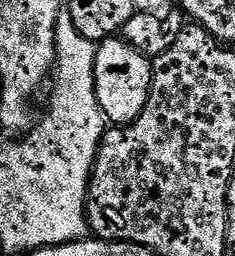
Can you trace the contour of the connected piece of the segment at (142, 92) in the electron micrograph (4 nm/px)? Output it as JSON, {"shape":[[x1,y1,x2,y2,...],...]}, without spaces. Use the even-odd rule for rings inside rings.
{"shape":[[121,38,103,40,97,45,94,77,102,113,114,126,125,126,138,120,146,109,146,103,152,98,150,87,156,84,155,69,151,61]]}

